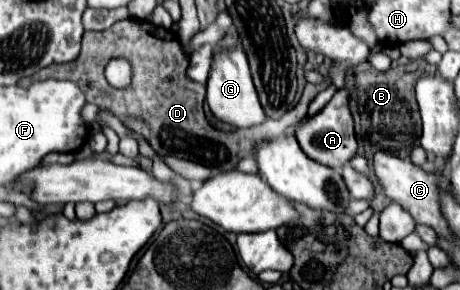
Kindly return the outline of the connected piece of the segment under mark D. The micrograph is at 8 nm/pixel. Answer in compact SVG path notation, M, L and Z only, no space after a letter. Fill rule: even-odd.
M126 18L104 32L84 32L80 56L72 60L72 64L48 66L36 76L20 80L20 86L30 86L36 80L48 78L74 80L90 104L110 110L128 130L140 132L156 150L156 154L192 160L210 168L212 172L228 172L232 166L238 166L242 156L254 154L258 142L282 136L288 124L296 124L302 116L306 116L308 104L314 100L314 96L332 84L330 78L326 78L322 84L306 84L300 102L280 120L264 120L248 130L224 132L208 124L202 110L206 86L192 82L186 76L186 68L188 58L172 30L154 26L152 22ZM112 58L124 58L134 68L134 82L126 88L110 86L104 76L104 68Z

